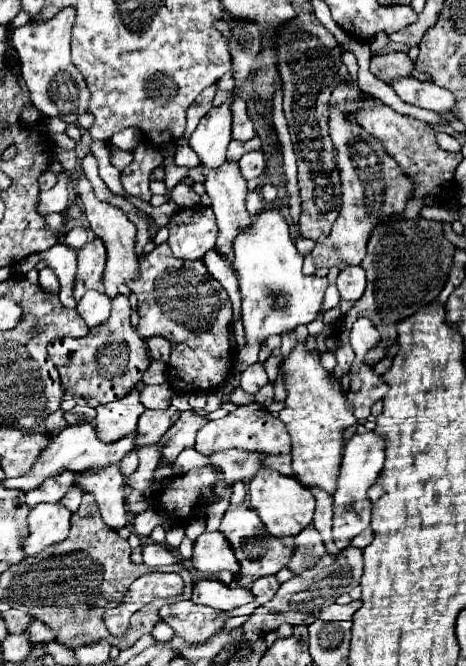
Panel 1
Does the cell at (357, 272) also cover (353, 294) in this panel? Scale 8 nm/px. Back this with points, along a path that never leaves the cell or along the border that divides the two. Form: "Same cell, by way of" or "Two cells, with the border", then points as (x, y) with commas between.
Same cell, by way of (360, 283)

